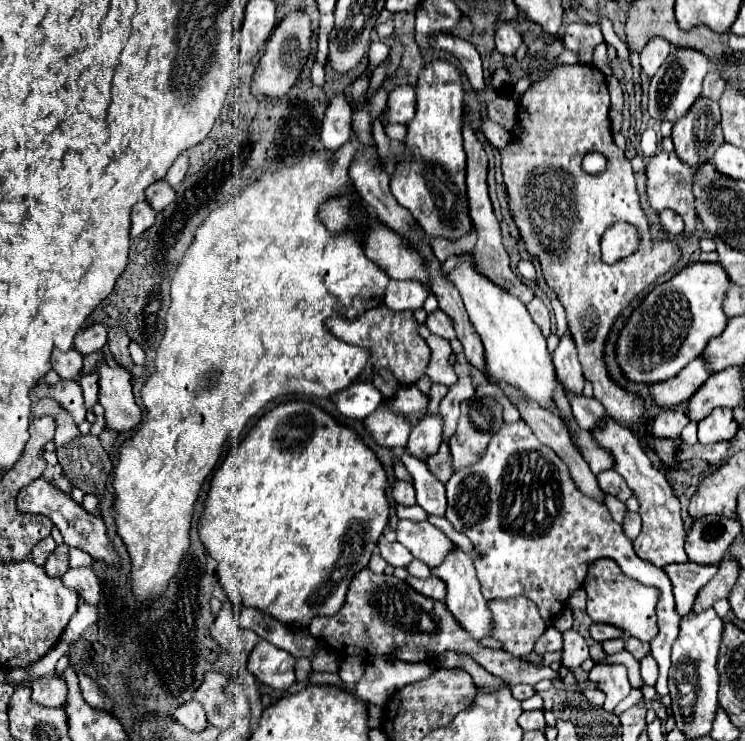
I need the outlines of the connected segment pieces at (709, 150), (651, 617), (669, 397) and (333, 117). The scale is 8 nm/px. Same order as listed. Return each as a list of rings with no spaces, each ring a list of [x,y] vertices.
[[[708,100],[706,108],[708,108],[706,112],[698,112],[696,108],[692,108],[688,116],[684,116],[684,120],[678,120],[674,124],[674,130],[672,130],[674,150],[680,156],[680,160],[686,162],[690,168],[700,168],[702,162],[710,162],[714,158],[714,152],[724,144],[722,128],[720,128],[720,106]]]
[[[600,558],[594,564],[590,564],[584,578],[584,590],[588,602],[586,612],[592,618],[592,622],[614,624],[642,642],[650,642],[658,634],[658,624],[656,624],[658,592],[624,576],[614,560]]]
[[[696,358],[688,368],[684,368],[678,376],[668,382],[658,382],[650,388],[650,396],[658,408],[676,408],[692,398],[692,394],[706,382],[710,376],[708,368],[704,368],[704,360]]]
[[[338,94],[336,98],[332,98],[332,102],[326,108],[322,138],[320,138],[324,150],[334,154],[350,140],[350,134],[352,134],[350,120],[352,120],[352,106],[348,104],[344,94]]]

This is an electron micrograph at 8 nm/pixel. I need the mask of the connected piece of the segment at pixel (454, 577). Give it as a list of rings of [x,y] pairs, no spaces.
[[[454,548],[440,566],[432,568],[430,570],[432,576],[440,578],[444,584],[446,584],[446,608],[448,612],[456,618],[456,622],[476,640],[480,642],[482,638],[488,638],[492,636],[492,626],[494,626],[494,618],[492,618],[492,612],[488,610],[488,604],[480,592],[480,582],[476,578],[476,570],[472,568],[472,558],[462,552],[460,548]]]

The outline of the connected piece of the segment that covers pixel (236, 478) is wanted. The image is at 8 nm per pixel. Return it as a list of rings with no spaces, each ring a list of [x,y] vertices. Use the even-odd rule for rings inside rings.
[[[286,402],[278,404],[270,412],[266,412],[256,426],[248,432],[244,442],[232,448],[222,466],[214,472],[210,480],[210,490],[204,500],[204,510],[200,514],[198,522],[198,536],[208,552],[218,564],[216,564],[216,578],[218,584],[224,588],[228,600],[238,606],[238,608],[256,608],[262,614],[282,622],[288,628],[308,628],[310,620],[314,616],[334,616],[342,604],[344,596],[348,592],[350,580],[368,566],[368,560],[376,548],[378,536],[384,532],[388,524],[388,514],[390,514],[390,504],[386,500],[386,472],[382,464],[378,462],[376,454],[360,440],[360,436],[346,426],[340,426],[332,416],[322,412],[314,404],[306,402]]]

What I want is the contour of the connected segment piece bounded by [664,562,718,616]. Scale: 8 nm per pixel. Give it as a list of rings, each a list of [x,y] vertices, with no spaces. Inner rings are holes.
[[[696,562],[686,564],[668,564],[664,566],[664,572],[672,580],[674,586],[674,600],[676,600],[676,612],[680,616],[688,614],[692,610],[692,604],[696,600],[696,594],[706,582],[712,580],[712,576],[718,572],[716,566],[700,566]]]

